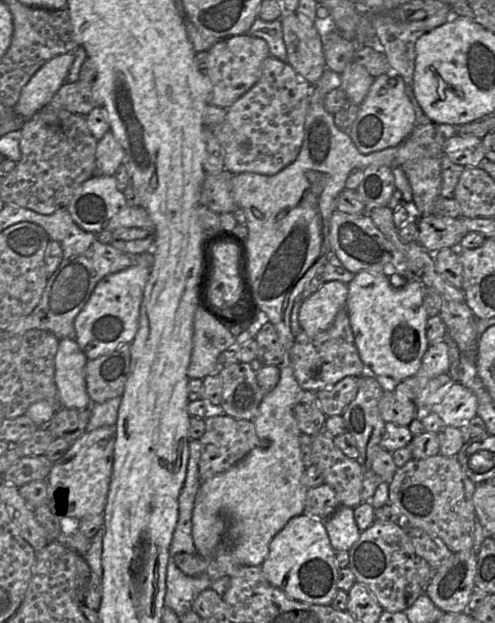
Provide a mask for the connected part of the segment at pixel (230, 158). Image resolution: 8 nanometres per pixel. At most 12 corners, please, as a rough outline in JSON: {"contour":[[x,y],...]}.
{"contour":[[269,56],[212,127],[224,168],[297,158],[313,85]]}

